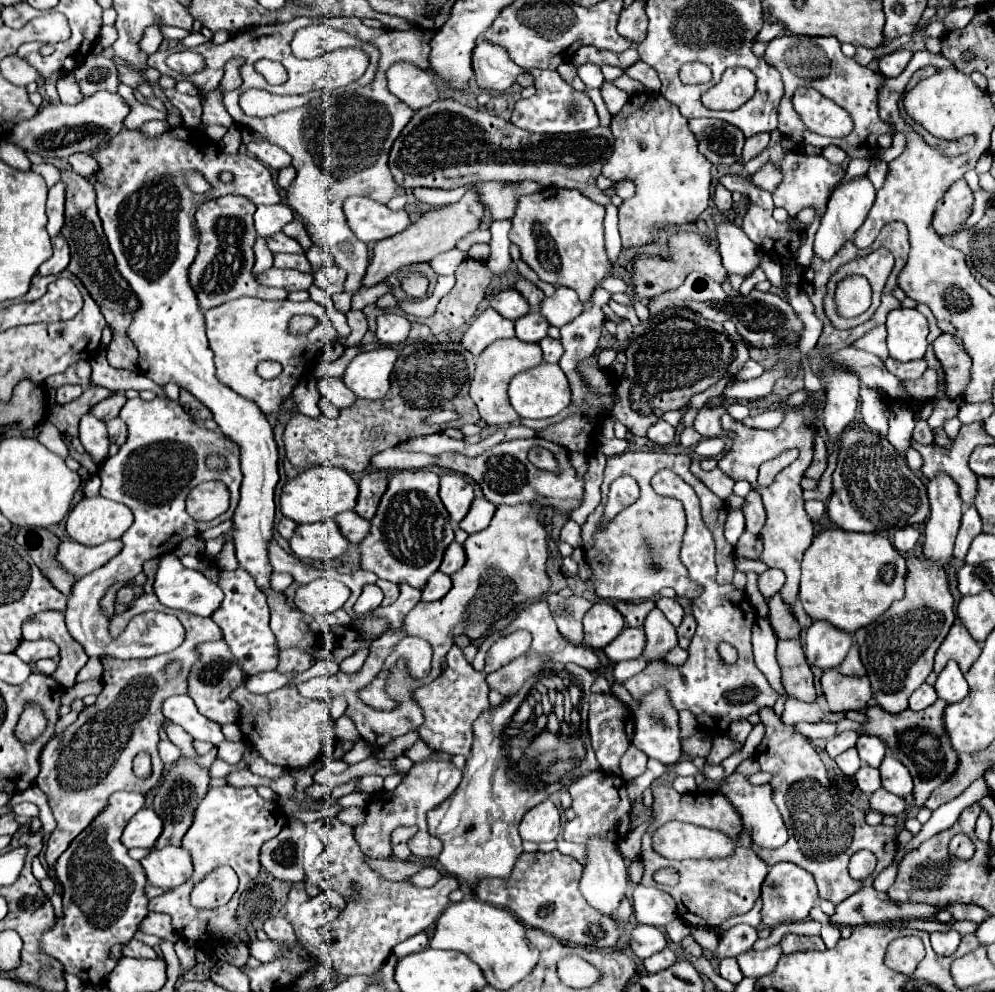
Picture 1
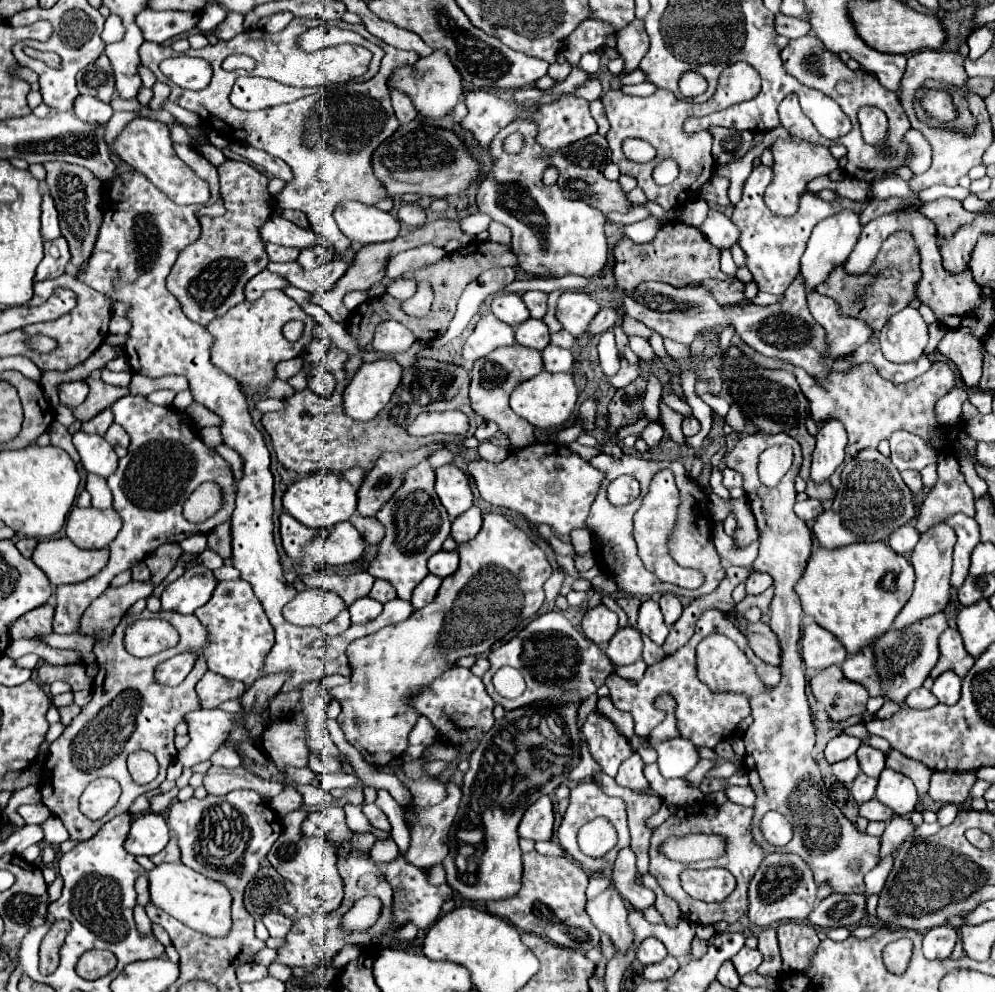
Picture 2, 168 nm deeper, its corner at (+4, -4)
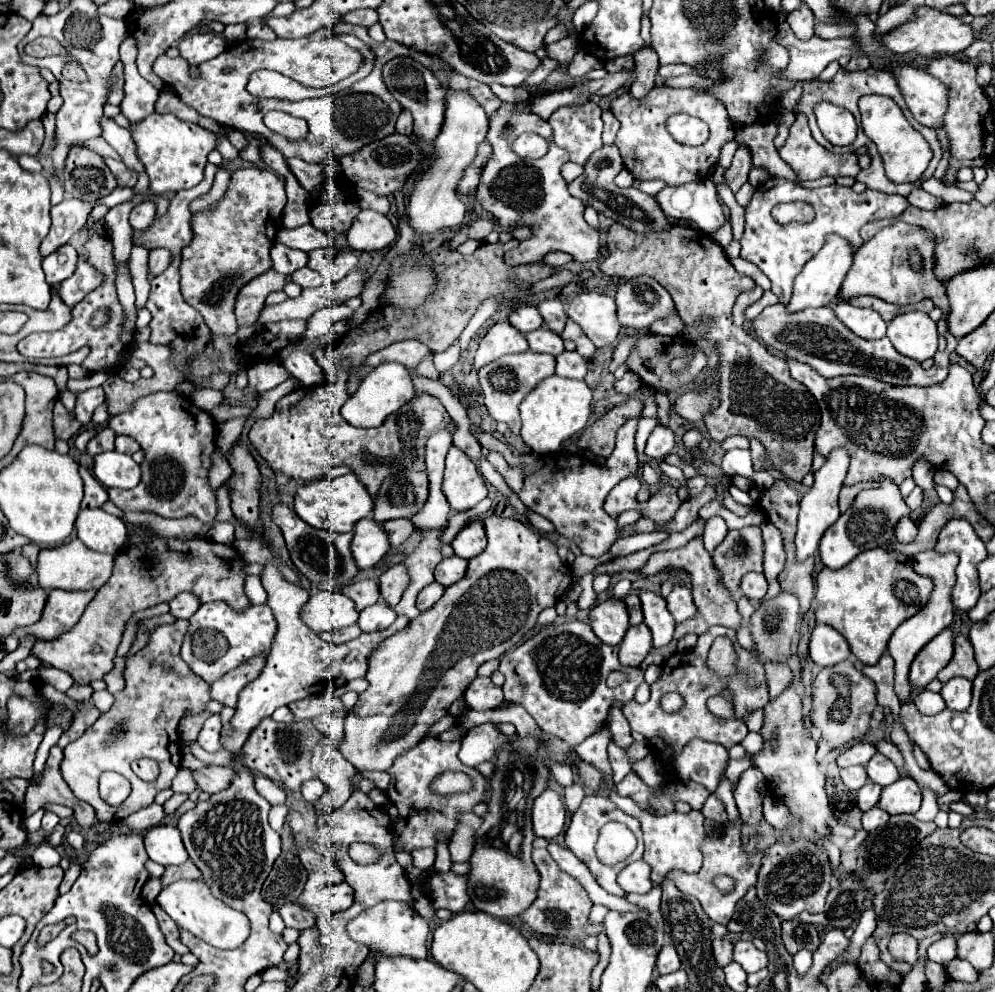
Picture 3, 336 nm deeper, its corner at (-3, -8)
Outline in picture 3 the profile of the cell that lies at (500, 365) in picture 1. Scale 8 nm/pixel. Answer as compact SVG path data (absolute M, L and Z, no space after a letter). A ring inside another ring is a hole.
M527 350L525 354L509 354L503 356L479 370L479 382L481 382L481 392L485 398L485 408L489 416L495 422L505 422L509 430L519 436L521 432L521 418L519 418L519 404L521 400L547 376L555 374L555 358L549 354L535 354Z

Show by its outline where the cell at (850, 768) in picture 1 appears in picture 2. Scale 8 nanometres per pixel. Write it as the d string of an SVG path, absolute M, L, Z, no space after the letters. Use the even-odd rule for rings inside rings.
M850 756L848 760L842 760L842 762L834 762L832 772L840 782L852 782L860 774L860 766L858 766L856 756Z

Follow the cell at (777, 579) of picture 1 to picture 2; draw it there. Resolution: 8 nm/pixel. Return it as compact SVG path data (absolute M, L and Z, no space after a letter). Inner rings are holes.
M752 572L746 580L746 592L748 594L762 594L770 584L772 584L772 578L768 574Z

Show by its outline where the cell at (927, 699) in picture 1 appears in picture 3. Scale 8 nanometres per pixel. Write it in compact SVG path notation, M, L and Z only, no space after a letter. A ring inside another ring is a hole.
M921 690L915 698L913 698L915 706L919 708L921 714L939 714L941 710L945 710L945 700L935 694L935 692L929 692L929 690Z

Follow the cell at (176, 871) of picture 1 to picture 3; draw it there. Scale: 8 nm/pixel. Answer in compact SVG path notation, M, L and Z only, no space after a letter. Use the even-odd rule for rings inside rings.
M177 880L161 890L157 904L175 920L177 926L189 930L193 936L223 950L233 950L249 936L249 920L241 912L217 900L203 880Z

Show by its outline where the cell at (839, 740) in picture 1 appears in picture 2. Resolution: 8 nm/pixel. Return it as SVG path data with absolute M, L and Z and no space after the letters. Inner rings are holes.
M840 734L836 736L834 740L828 742L824 754L826 754L826 760L830 764L834 762L840 762L840 760L846 760L850 758L852 754L856 754L856 750L860 748L860 738L854 738L854 736L848 736L848 734Z

